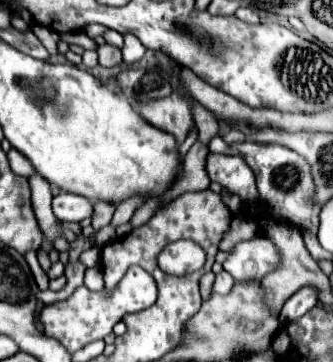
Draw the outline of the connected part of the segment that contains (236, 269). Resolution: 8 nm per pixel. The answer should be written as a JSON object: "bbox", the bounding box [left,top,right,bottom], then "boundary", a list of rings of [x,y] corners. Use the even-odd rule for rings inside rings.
{"bbox":[223,238,279,282],"boundary":[[[253,238],[239,242],[231,248],[229,258],[223,262],[223,268],[239,282],[261,280],[279,264],[277,248],[267,242],[267,238]]]}

